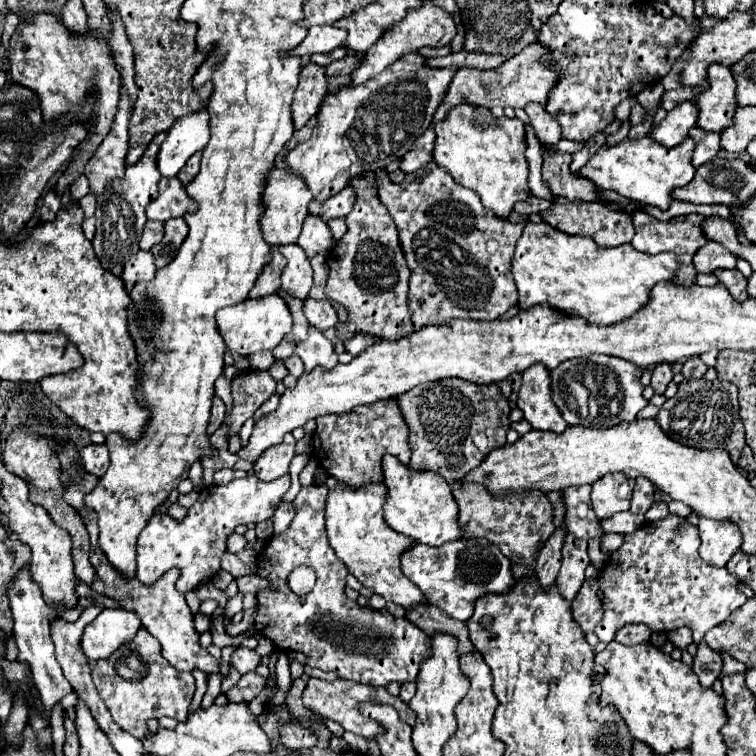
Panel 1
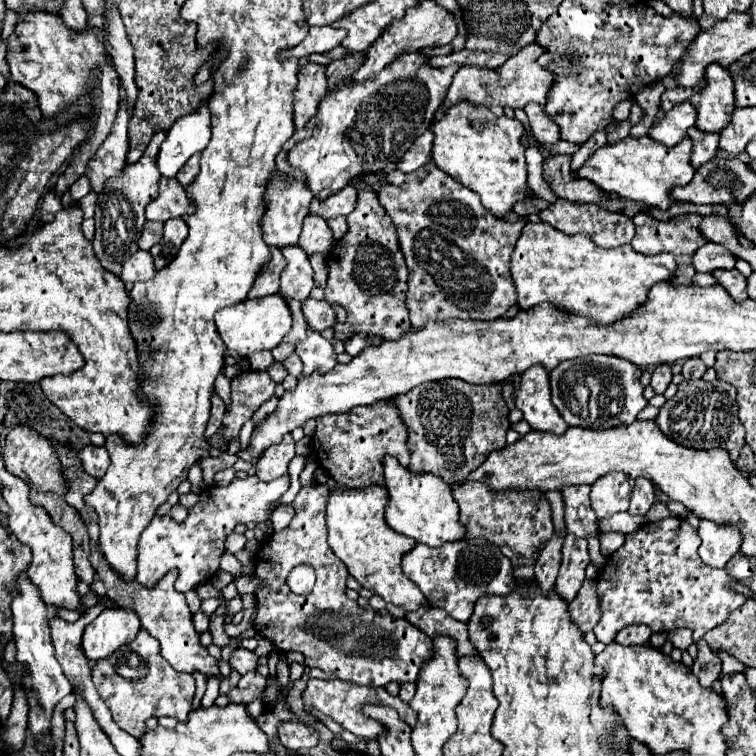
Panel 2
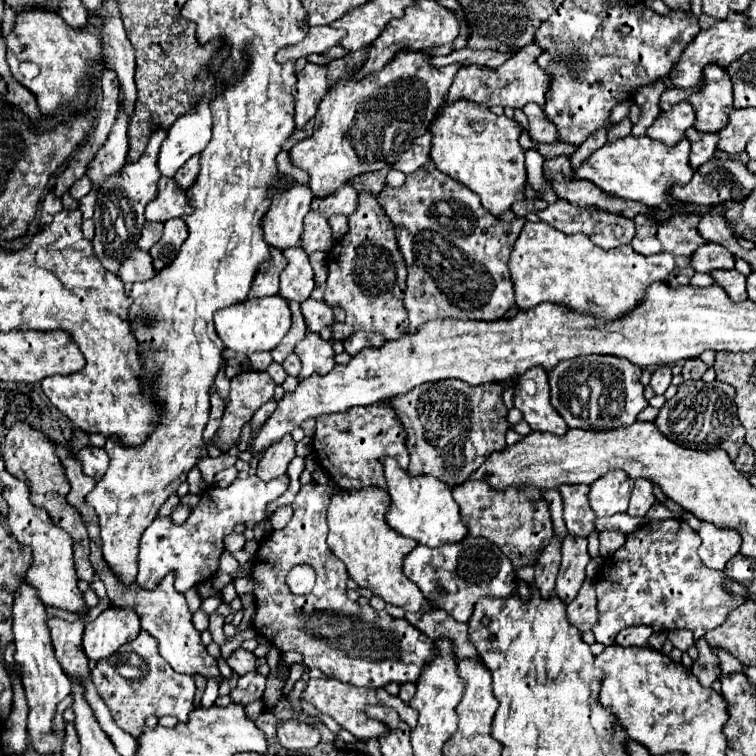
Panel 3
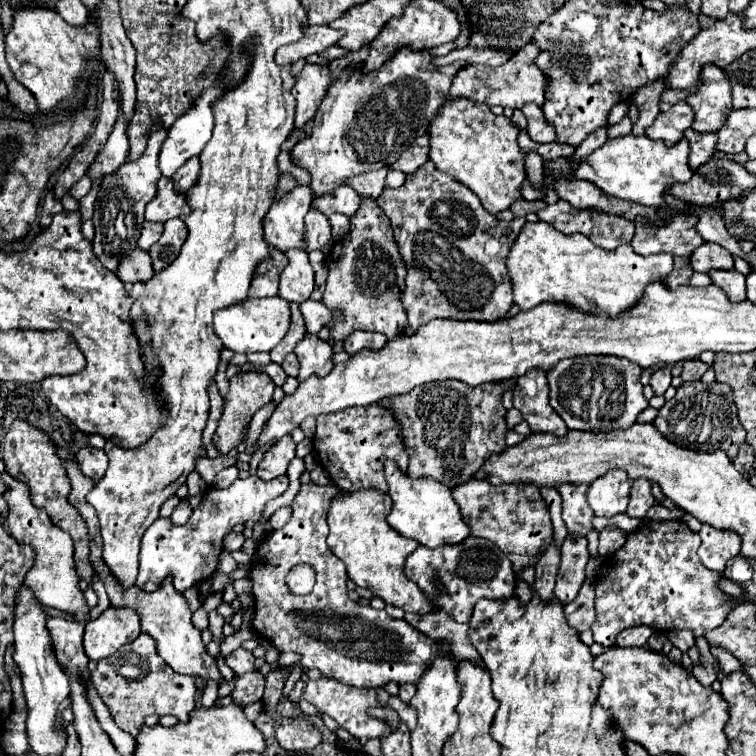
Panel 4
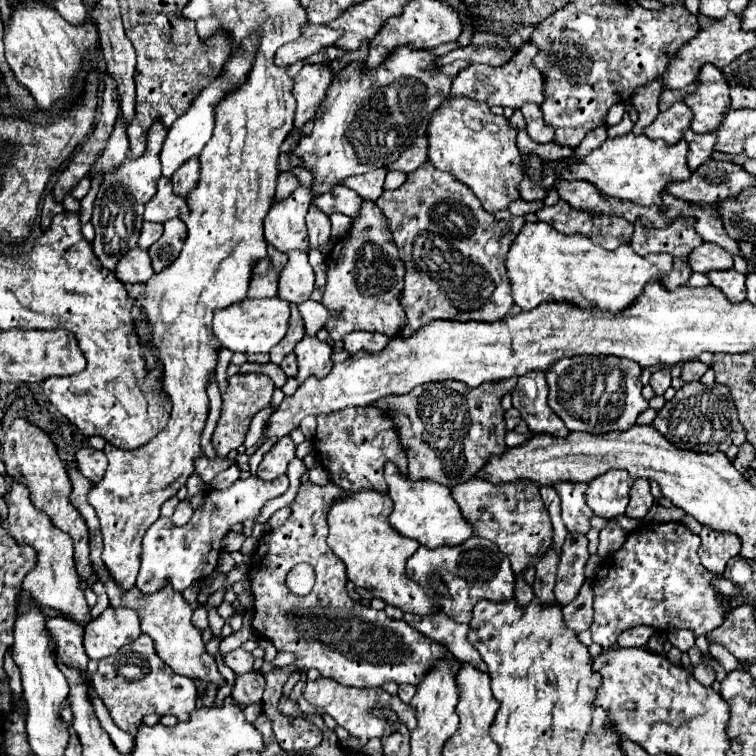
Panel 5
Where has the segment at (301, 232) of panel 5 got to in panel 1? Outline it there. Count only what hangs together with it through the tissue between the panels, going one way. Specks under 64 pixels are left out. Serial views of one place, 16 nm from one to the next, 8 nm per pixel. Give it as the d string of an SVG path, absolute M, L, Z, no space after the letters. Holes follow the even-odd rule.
M274 168L264 190L264 214L260 218L264 240L272 246L296 244L300 230L302 230L302 222L308 216L310 200L312 200L312 192L308 192L306 184L300 178L296 178L290 172Z

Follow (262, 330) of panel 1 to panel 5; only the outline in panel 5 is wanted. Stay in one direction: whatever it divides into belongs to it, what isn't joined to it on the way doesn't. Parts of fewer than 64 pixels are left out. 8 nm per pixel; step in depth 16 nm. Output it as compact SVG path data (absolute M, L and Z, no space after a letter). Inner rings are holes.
M278 296L274 298L256 298L256 300L242 300L238 304L232 304L224 310L214 312L214 336L220 340L222 346L226 346L232 352L242 354L258 354L258 352L270 352L286 334L290 318L290 304L284 304Z

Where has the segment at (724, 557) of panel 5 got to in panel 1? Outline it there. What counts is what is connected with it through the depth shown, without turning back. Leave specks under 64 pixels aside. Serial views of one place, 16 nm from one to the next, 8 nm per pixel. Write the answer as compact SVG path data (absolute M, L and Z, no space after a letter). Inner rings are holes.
M700 518L698 532L702 538L700 556L710 566L726 566L726 562L740 550L742 534L736 524L716 524L716 520Z

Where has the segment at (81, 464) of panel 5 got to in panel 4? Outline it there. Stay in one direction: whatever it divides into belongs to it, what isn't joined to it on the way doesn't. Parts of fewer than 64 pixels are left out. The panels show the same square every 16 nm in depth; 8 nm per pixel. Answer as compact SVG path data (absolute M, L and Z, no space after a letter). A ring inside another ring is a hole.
M86 446L76 452L76 462L80 464L80 470L84 476L92 478L94 482L100 482L106 468L108 468L108 458L104 450L96 450L92 446Z

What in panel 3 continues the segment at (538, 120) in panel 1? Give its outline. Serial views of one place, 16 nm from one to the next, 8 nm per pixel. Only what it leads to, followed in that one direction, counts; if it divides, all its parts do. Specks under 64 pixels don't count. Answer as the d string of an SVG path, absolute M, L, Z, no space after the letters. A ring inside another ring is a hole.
M526 104L522 112L528 116L528 134L534 142L556 142L556 128L548 124L548 118L538 104Z

